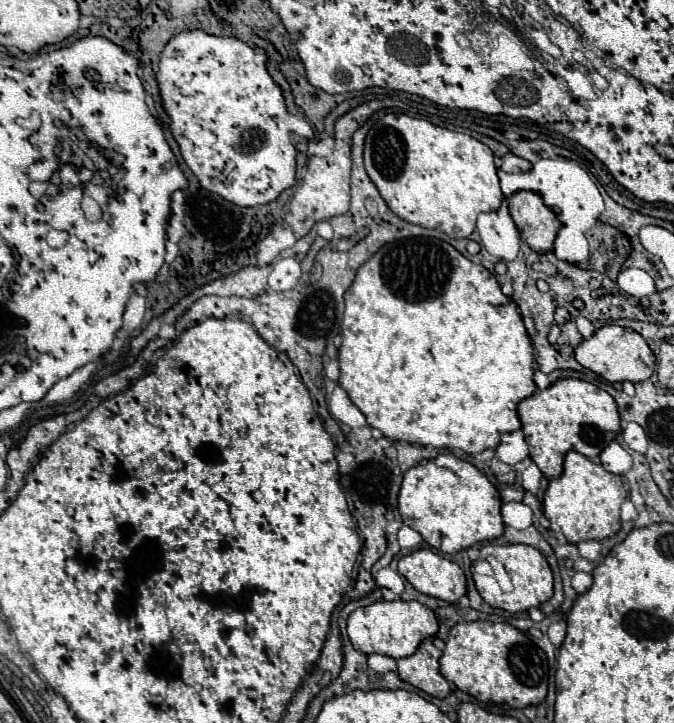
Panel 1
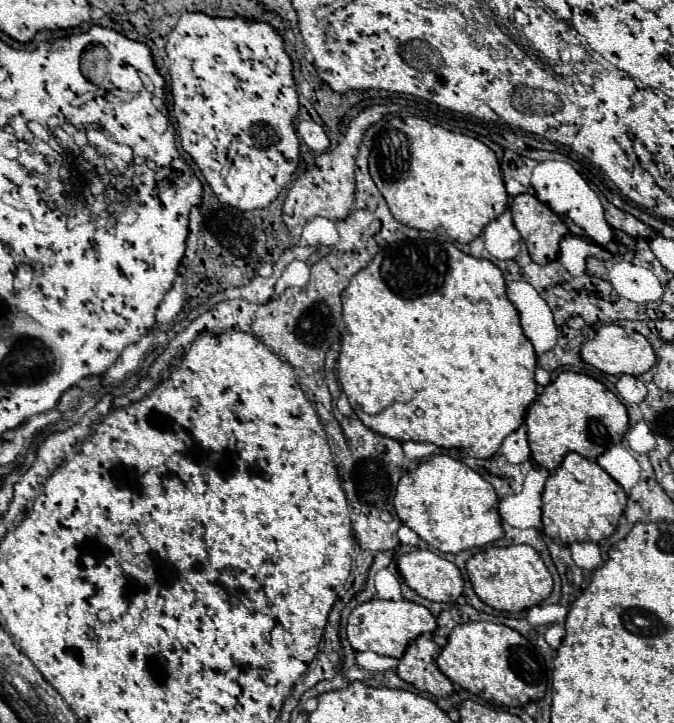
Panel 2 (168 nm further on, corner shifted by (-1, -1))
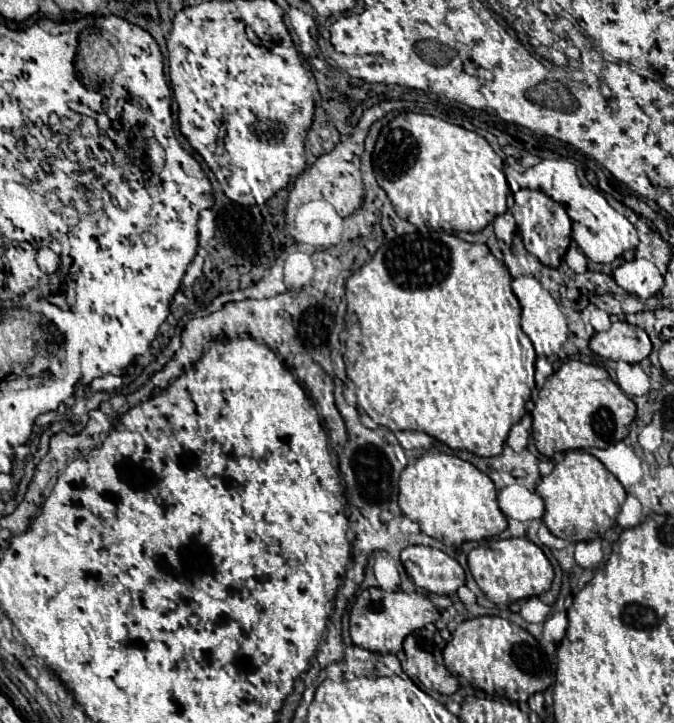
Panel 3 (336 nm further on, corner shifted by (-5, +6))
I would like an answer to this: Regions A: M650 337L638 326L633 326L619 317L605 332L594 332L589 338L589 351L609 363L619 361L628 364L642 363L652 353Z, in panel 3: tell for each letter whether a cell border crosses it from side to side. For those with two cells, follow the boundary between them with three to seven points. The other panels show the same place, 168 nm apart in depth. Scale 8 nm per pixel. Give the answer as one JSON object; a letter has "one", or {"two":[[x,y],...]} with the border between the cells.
{"A":"one"}

